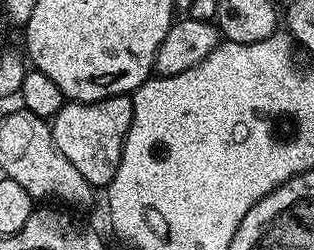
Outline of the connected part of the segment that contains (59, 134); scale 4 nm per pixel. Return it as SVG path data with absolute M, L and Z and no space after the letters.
M114 95L92 103L64 102L50 124L57 150L73 163L77 172L95 189L106 188L117 173L117 165L123 156L125 137L133 121L131 95Z

